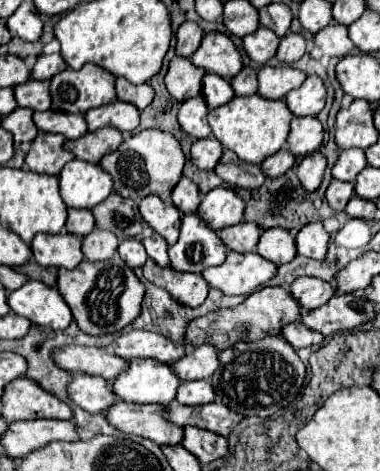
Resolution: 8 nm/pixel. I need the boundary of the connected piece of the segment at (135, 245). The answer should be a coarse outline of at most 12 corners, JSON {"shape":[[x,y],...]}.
{"shape":[[124,239],[118,255],[132,267],[146,263],[142,241]]}

